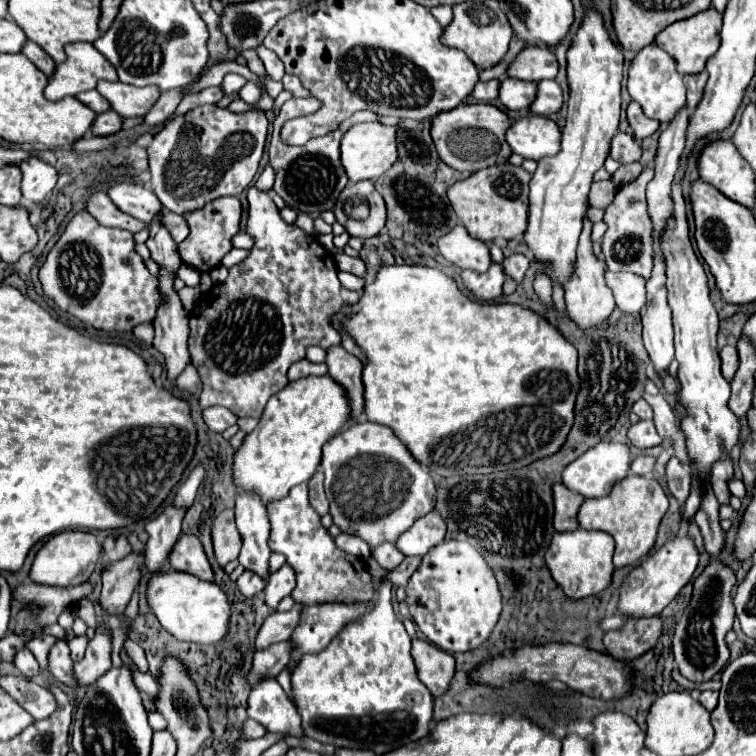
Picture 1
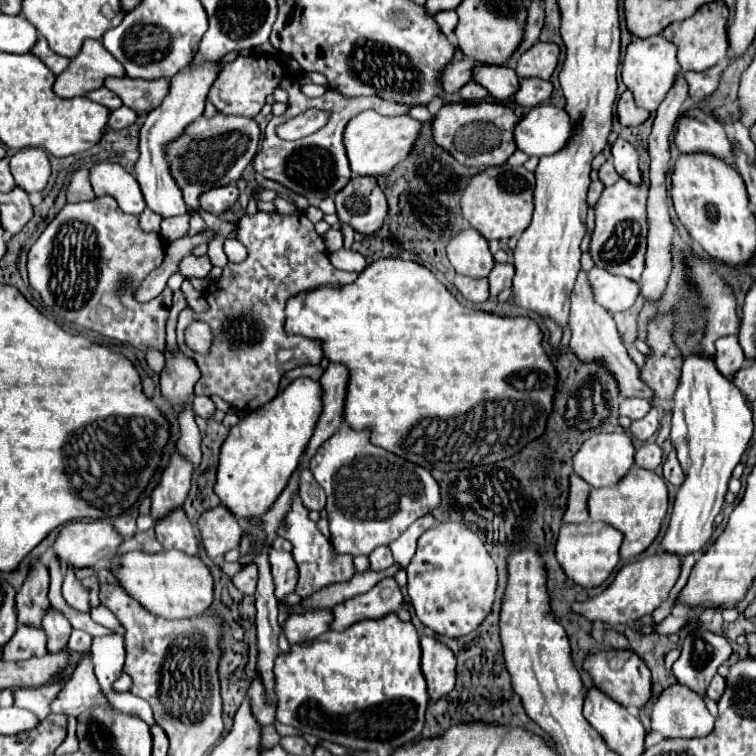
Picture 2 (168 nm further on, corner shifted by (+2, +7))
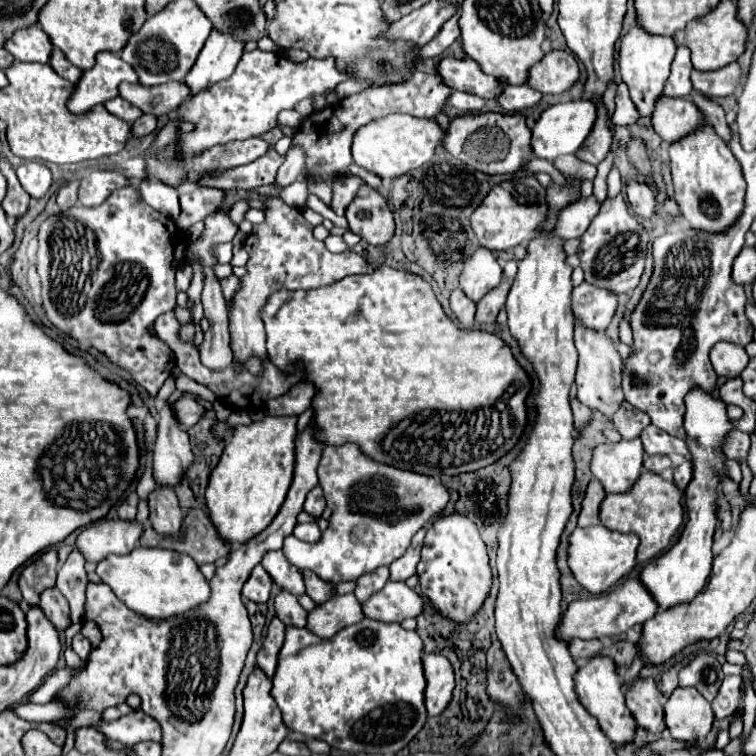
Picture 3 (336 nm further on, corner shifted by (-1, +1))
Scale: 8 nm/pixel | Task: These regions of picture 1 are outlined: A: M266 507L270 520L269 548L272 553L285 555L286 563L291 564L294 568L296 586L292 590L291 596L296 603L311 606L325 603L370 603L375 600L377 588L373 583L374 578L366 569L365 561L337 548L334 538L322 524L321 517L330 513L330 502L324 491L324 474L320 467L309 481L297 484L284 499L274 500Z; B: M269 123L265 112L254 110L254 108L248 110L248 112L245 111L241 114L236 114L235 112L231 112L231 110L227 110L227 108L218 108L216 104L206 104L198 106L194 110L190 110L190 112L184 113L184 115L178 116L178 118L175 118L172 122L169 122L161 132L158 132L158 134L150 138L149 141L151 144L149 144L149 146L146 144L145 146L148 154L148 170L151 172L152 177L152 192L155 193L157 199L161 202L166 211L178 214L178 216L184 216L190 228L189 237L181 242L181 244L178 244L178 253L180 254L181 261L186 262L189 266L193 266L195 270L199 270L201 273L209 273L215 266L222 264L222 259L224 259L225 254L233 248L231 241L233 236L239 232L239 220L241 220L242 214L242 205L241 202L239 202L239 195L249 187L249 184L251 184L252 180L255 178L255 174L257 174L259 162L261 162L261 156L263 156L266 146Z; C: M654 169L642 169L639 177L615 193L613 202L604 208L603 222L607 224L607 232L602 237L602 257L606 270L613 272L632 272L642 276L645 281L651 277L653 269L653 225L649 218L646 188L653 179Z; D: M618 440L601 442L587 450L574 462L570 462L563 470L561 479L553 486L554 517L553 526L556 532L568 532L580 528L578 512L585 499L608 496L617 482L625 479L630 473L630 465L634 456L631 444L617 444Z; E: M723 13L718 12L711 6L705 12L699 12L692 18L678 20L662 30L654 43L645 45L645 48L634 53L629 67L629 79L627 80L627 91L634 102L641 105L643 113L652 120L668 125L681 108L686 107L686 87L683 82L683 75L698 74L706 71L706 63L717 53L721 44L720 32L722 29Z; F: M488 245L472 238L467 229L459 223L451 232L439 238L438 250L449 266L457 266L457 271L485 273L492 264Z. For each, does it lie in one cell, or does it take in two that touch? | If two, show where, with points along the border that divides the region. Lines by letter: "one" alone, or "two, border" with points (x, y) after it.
A: two, border (307, 483), (308, 504), (320, 517)
B: two, border (238, 197), (233, 195), (216, 197), (203, 207), (197, 208), (184, 216)
C: one
D: two, border (560, 480), (567, 487), (577, 491), (586, 498)
E: two, border (654, 43), (664, 49), (675, 60), (676, 69), (682, 75)
F: one

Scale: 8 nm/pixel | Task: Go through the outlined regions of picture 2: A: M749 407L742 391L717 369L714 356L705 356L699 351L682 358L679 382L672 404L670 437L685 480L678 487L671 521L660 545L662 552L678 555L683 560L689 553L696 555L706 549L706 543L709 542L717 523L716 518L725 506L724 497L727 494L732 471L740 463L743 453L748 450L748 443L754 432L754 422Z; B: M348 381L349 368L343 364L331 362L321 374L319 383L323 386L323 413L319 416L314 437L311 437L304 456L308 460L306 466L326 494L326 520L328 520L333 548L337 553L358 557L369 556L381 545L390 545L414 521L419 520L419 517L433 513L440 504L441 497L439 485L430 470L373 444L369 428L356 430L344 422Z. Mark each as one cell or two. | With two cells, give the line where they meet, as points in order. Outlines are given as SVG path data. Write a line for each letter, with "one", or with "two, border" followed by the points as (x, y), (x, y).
A: one
B: two, border (343, 421), (334, 433), (307, 459)

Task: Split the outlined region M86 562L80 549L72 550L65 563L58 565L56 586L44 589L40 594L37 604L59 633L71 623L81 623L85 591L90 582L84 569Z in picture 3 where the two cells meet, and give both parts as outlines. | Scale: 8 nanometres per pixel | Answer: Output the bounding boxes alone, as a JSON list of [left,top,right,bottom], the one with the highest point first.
[[56,548,89,623],[37,586,71,633]]

